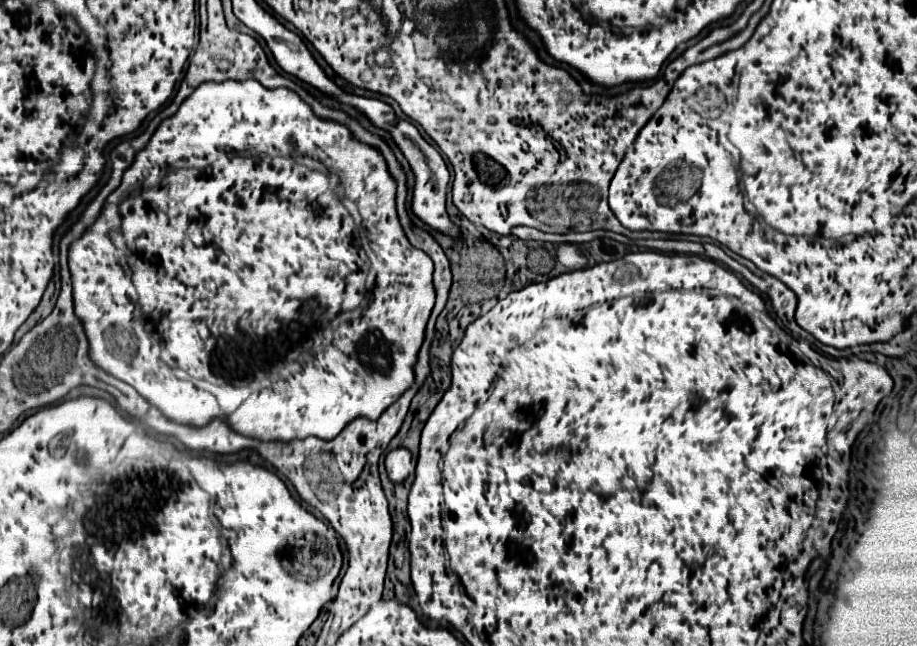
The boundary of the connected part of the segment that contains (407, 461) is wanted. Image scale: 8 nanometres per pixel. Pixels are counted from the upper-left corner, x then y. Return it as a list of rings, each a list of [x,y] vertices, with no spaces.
[[[398,447],[386,455],[386,471],[394,483],[404,481],[410,473],[410,467],[412,467],[412,453],[406,447]]]

